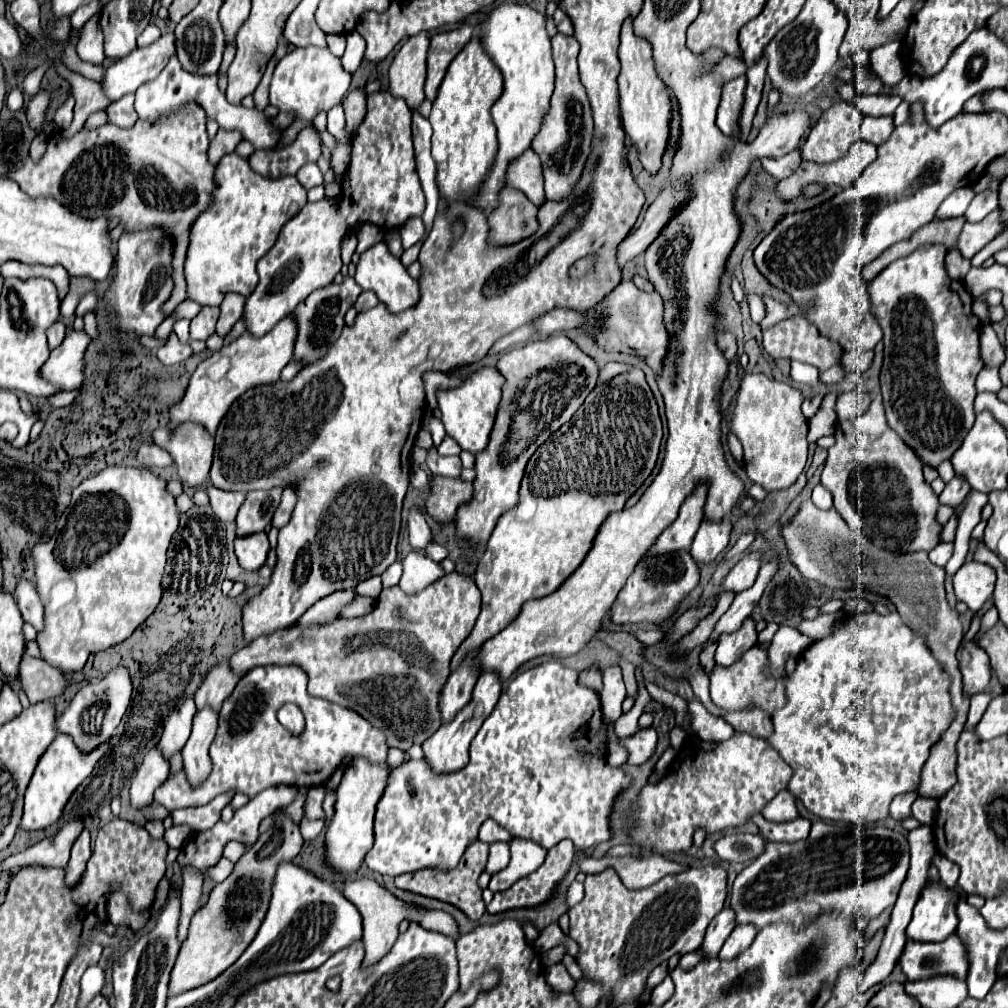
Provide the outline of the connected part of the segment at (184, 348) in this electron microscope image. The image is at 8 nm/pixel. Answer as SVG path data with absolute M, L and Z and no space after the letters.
M170 333L168 337L168 343L164 347L160 347L160 351L156 353L158 359L164 363L164 365L178 365L182 361L186 361L188 357L192 357L192 349L188 343L180 343L176 333Z

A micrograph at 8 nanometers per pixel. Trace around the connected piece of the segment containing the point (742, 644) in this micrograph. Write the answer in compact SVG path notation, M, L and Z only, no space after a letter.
M748 617L748 623L744 623L744 627L736 631L736 635L724 635L724 639L720 639L716 649L716 665L730 667L756 643L758 635L754 629L754 621Z

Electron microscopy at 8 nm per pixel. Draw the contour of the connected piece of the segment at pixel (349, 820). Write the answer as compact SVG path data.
M354 757L352 765L344 771L340 787L336 791L336 795L338 795L336 813L334 813L334 819L330 821L330 827L326 833L326 857L334 869L338 869L342 873L356 871L362 865L370 847L374 845L374 831L372 831L374 811L376 811L376 803L380 801L380 797L388 785L390 771L392 771L390 765L368 763L368 759L364 759L364 757Z

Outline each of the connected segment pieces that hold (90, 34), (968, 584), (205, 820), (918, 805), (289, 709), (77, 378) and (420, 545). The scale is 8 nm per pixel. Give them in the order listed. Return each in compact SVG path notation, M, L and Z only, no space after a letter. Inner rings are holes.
M94 15L86 25L84 25L84 35L78 43L78 57L82 61L88 61L92 65L102 65L104 63L104 35L100 31L98 15Z
M966 561L954 575L954 593L958 601L964 601L968 609L976 613L992 597L994 583L996 573L992 567L978 561Z
M228 791L224 795L218 795L212 803L202 805L202 807L176 809L171 812L170 817L174 819L176 825L186 823L186 825L192 825L196 831L206 831L220 819L222 809L232 801L234 793L236 791Z
M916 799L914 805L912 805L912 813L922 825L934 823L936 809L938 809L938 803L932 803L932 799Z
M286 703L286 705L280 707L280 711L278 711L278 721L280 721L288 731L292 731L294 735L298 735L300 731L304 731L304 715L302 715L302 711L300 711L296 705L292 705L292 703Z
M72 331L64 343L50 353L50 359L42 367L44 379L64 387L66 391L78 389L84 381L84 353L90 345L90 337L84 331Z
M414 507L410 511L408 535L410 535L410 545L412 545L414 551L424 551L434 541L424 515L420 515L420 507Z

